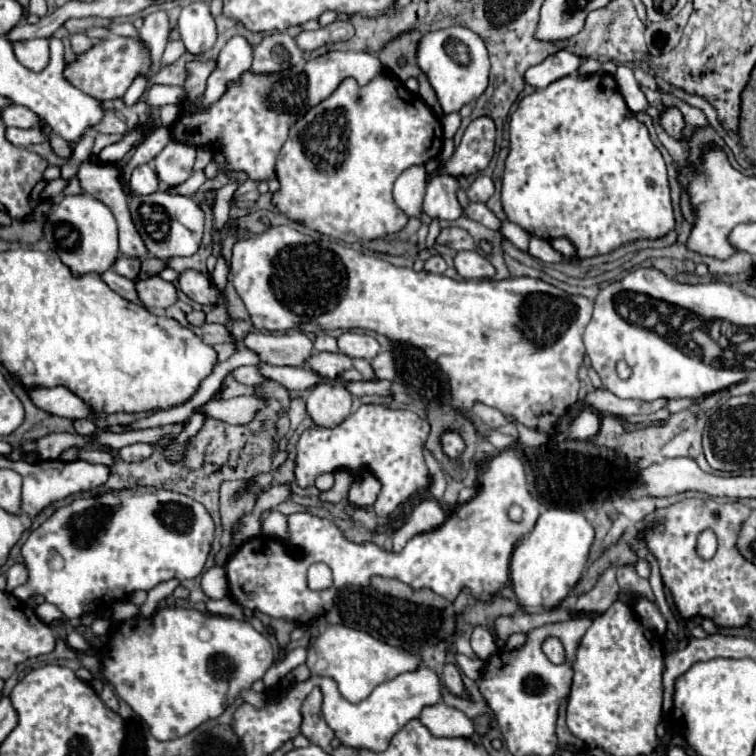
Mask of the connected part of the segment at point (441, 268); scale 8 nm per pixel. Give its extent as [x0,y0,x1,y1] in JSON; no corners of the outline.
[425,253,447,273]

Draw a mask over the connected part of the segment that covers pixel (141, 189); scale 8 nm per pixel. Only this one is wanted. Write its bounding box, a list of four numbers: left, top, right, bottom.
[129,163,159,195]

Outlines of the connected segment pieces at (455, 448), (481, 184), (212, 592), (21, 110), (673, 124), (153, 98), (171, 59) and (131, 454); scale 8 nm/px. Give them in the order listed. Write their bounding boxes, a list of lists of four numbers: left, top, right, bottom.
[[439,429,465,461],[467,175,495,203],[201,567,229,599],[1,105,45,129],[659,105,683,137],[147,85,183,107],[163,41,183,67],[117,443,153,463]]

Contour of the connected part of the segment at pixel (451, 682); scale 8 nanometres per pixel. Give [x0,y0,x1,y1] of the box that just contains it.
[443,663,463,695]

